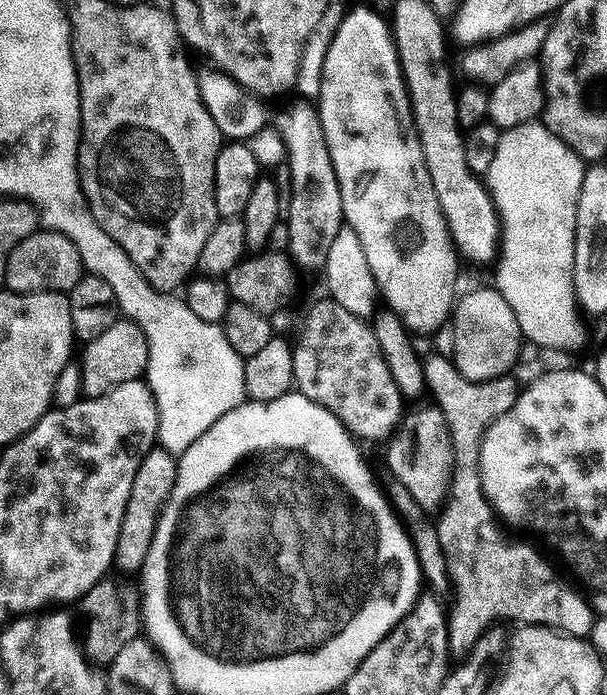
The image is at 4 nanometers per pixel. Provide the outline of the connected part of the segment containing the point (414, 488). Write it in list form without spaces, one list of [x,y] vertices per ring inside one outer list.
[[[429,406],[405,411],[386,447],[393,481],[408,490],[422,509],[439,509],[448,496],[448,484],[452,480],[452,439],[442,410]]]

